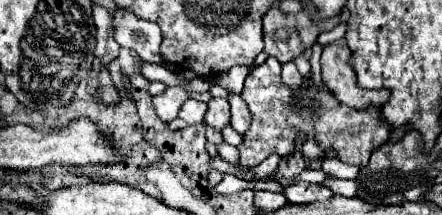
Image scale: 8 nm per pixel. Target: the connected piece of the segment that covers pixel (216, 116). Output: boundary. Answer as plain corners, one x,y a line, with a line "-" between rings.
216,97
210,99
204,121
216,131
222,131
224,127
228,127
230,125
230,103
226,99
216,99

